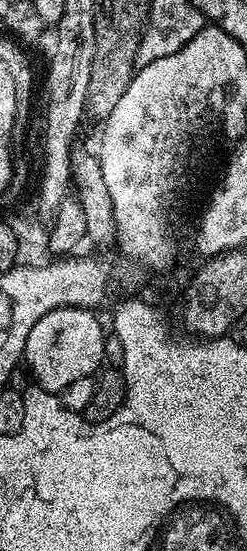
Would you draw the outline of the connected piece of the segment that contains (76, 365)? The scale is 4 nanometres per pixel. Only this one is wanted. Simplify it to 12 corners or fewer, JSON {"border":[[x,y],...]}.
{"border":[[95,311],[42,314],[26,338],[45,393],[60,394],[104,364]]}

